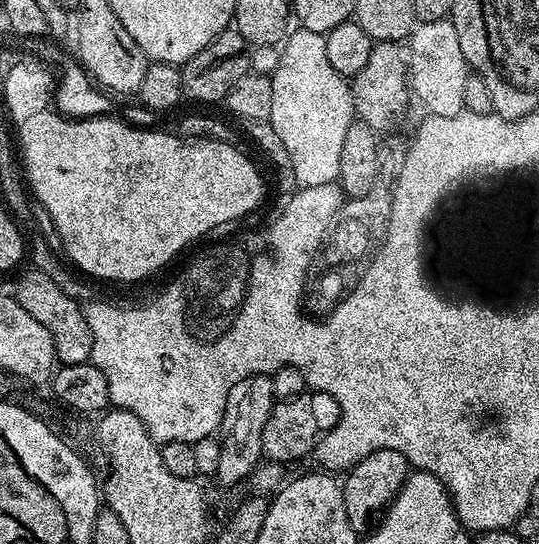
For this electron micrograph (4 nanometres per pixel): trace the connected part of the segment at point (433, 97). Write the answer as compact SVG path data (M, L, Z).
M451 18L438 21L417 22L406 40L406 62L411 94L430 115L456 115L465 110L466 77L470 68L458 45L458 29Z

